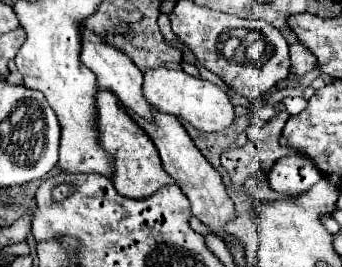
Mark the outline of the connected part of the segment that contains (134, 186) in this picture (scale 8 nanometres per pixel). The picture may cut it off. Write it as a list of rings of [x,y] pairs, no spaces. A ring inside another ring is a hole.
[[[111,91],[97,93],[97,117],[101,131],[101,147],[107,149],[115,157],[115,189],[129,199],[147,199],[151,193],[157,193],[161,187],[171,185],[171,177],[161,167],[161,159],[157,147],[151,143],[149,135],[127,115],[121,107],[117,107],[115,95]]]

